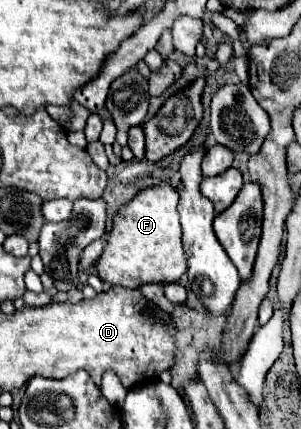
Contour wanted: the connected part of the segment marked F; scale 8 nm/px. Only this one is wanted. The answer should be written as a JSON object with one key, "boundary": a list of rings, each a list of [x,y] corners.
{"boundary":[[[158,184],[140,190],[116,212],[104,252],[94,264],[100,280],[124,288],[138,288],[148,282],[166,284],[180,280],[180,276],[188,270],[188,264],[176,210],[178,200],[180,196],[170,184]]]}

